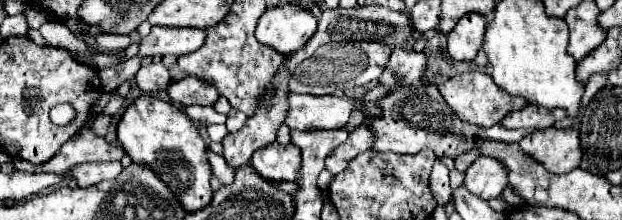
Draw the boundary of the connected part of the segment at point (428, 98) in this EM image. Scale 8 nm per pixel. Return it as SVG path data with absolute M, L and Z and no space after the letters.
M422 83L418 87L400 89L394 91L388 99L380 101L380 107L384 107L384 115L380 119L374 119L370 123L372 131L376 131L376 151L392 151L398 155L414 155L422 149L434 151L436 157L458 157L470 147L474 147L476 139L482 133L482 127L476 127L472 123L462 121L450 105L440 95L438 87L434 83Z

